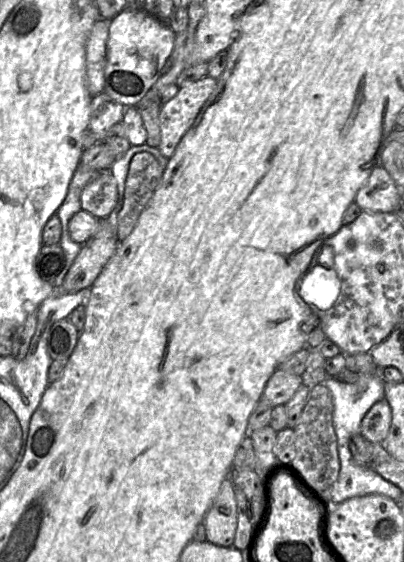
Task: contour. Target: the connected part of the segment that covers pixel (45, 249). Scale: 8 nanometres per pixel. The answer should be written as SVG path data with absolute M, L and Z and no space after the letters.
M59 243L43 244L36 257L35 267L40 278L53 286L60 286L69 271L65 253Z

